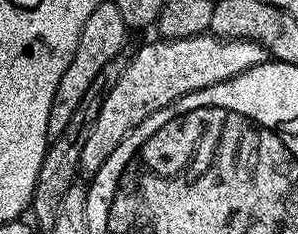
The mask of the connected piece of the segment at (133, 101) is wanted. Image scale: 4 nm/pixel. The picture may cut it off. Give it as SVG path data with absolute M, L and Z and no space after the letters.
M207 34L183 40L158 38L155 41L155 44L144 45L134 57L129 57L116 86L112 86L112 90L106 93L100 106L100 115L96 118L96 126L92 126L92 134L88 134L84 150L80 150L78 171L83 177L95 176L112 150L116 150L125 136L156 110L190 92L199 92L201 88L239 76L268 60L268 53L251 40L224 41L213 34Z

